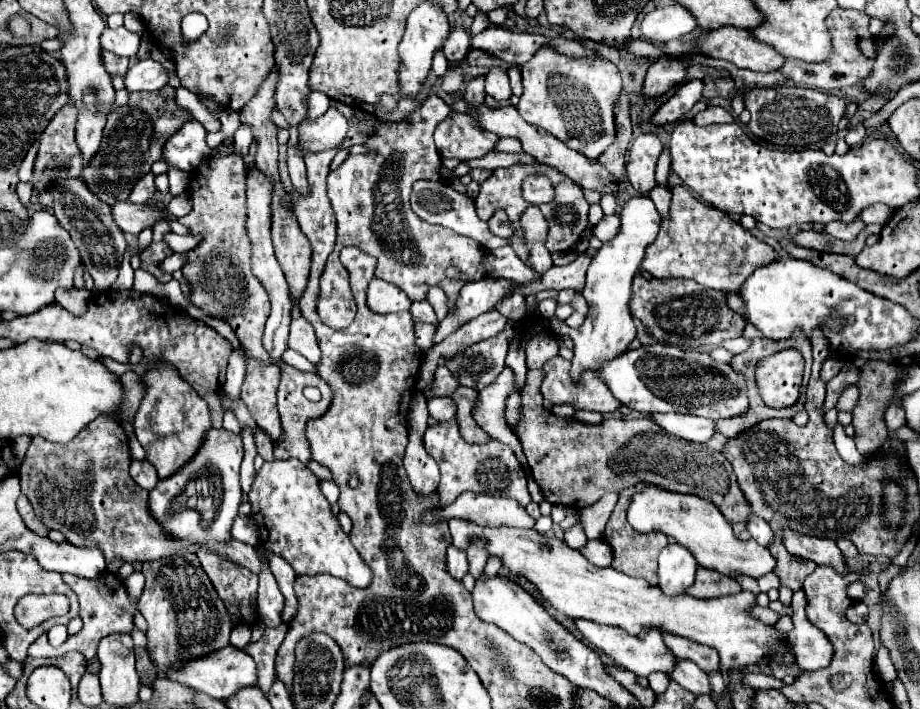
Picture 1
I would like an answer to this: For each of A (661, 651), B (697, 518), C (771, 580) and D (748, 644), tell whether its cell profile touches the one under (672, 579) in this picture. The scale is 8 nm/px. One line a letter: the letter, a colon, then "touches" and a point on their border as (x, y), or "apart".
A: apart
B: touches (690, 550)
C: apart
D: touches (669, 594)

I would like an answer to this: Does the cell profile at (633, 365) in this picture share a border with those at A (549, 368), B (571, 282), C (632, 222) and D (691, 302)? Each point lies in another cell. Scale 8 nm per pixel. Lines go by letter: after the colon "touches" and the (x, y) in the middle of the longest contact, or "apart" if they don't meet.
A: touches (608, 388)
B: apart
C: touches (610, 359)
D: touches (682, 347)

